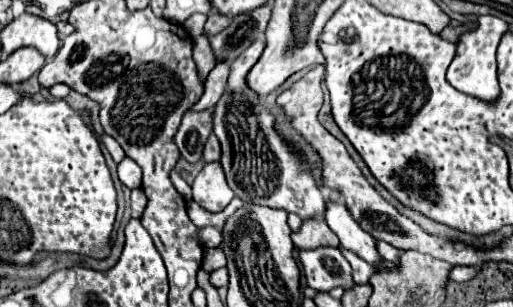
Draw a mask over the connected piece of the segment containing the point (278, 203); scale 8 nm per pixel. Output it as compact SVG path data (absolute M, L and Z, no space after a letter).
M256 40L240 58L232 62L228 88L214 108L214 134L222 146L220 164L224 168L228 186L242 202L280 208L298 214L302 220L324 218L326 202L318 184L310 176L306 162L296 156L280 136L276 136L272 130L274 118L264 110L264 104L258 104L260 98L256 98L256 94L252 94L252 90L246 86L246 74L258 62L264 46L266 44L262 40Z

